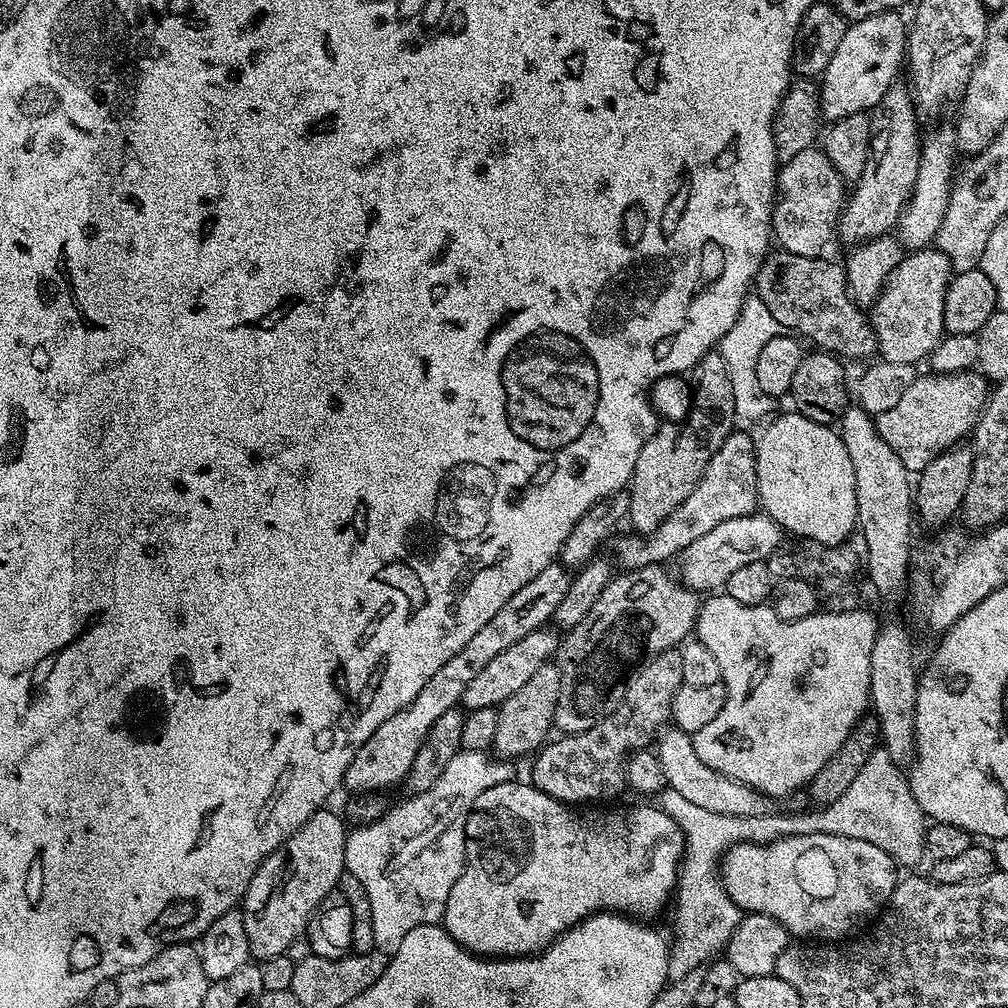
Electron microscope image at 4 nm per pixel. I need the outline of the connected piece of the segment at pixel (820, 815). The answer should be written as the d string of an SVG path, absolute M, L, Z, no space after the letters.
M883 746L869 754L869 760L855 775L850 788L833 804L815 810L807 816L800 812L797 816L782 814L782 836L801 836L811 832L833 832L839 836L862 838L882 846L886 854L904 870L912 870L916 863L925 859L924 830L926 817L918 806L914 794L908 788L908 778L901 765L895 764Z

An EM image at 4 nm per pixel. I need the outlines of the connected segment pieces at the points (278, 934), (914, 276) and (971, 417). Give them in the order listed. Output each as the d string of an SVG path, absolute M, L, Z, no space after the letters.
M321 810L316 812L309 820L298 831L288 839L278 850L274 850L268 855L263 862L258 866L258 870L254 874L254 878L250 878L250 886L246 890L242 901L242 911L244 913L244 921L246 922L246 938L250 942L250 950L252 951L253 957L257 961L263 962L270 958L278 958L279 956L285 955L290 946L290 942L301 939L308 931L308 923L310 918L314 914L314 910L322 902L322 898L326 898L334 889L339 885L340 877L345 875L346 869L344 866L344 851L346 850L346 827L340 821L340 816L336 812L328 812L329 810Z
M935 246L909 251L898 262L870 309L879 359L919 365L920 360L927 361L931 357L946 335L942 306L953 275L950 262Z
M965 370L962 372L942 372L939 374L917 375L914 382L910 382L908 389L902 393L902 399L894 405L894 410L878 414L874 419L876 422L876 432L898 454L902 466L910 474L919 474L938 454L942 454L953 446L959 445L960 440L969 435L976 425L976 420L988 400L990 384L979 371Z

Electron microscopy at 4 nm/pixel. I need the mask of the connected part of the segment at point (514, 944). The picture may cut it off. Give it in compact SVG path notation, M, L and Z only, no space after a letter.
M509 782L490 786L478 798L472 807L472 813L466 818L466 830L464 831L464 869L454 882L454 890L450 890L450 898L446 898L446 910L442 926L457 940L466 950L485 958L519 958L521 956L534 956L543 953L548 945L553 944L558 937L563 936L569 928L587 918L595 916L597 912L614 912L627 914L633 918L652 918L664 907L669 907L674 893L678 887L678 873L684 859L684 832L658 806L652 808L632 808L629 812L608 812L601 820L587 820L579 816L575 807L564 804L561 800L555 800L550 794L544 794L530 782L516 784Z

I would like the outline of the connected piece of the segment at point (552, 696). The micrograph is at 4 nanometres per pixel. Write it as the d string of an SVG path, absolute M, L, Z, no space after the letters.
M549 662L538 666L530 682L515 694L510 694L498 709L498 730L494 733L492 748L500 758L513 758L535 753L549 739L548 731L554 728L554 710L558 706L558 694L562 690L560 665Z

